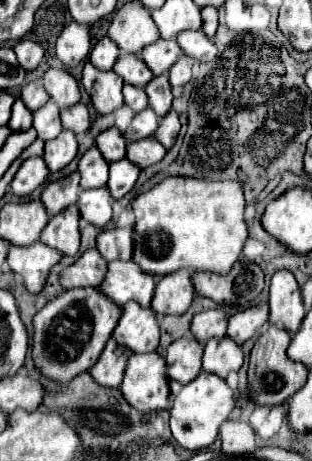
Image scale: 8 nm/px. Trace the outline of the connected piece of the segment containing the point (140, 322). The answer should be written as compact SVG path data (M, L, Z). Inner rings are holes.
M135 301L123 307L119 323L111 335L133 353L151 353L159 345L159 321L151 309L141 309Z

